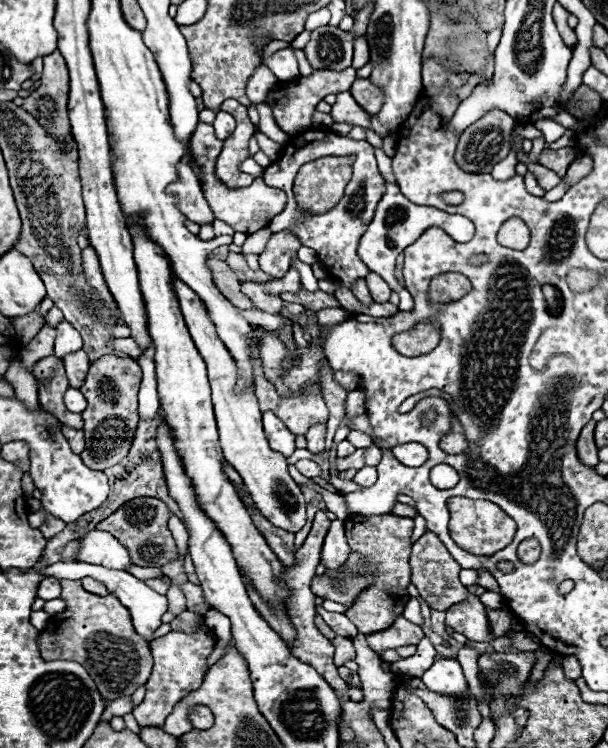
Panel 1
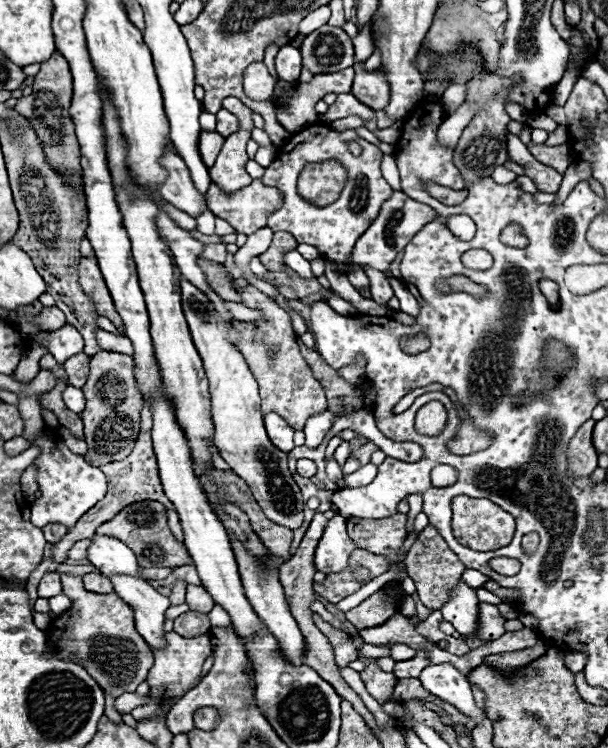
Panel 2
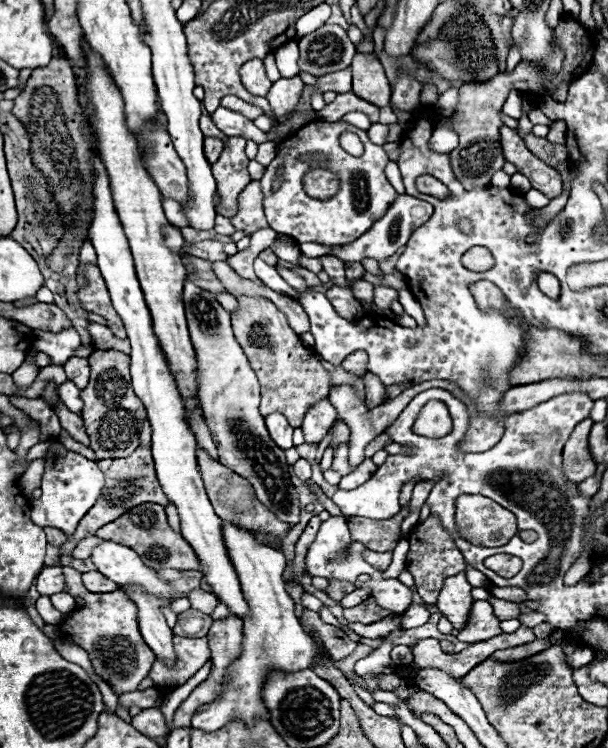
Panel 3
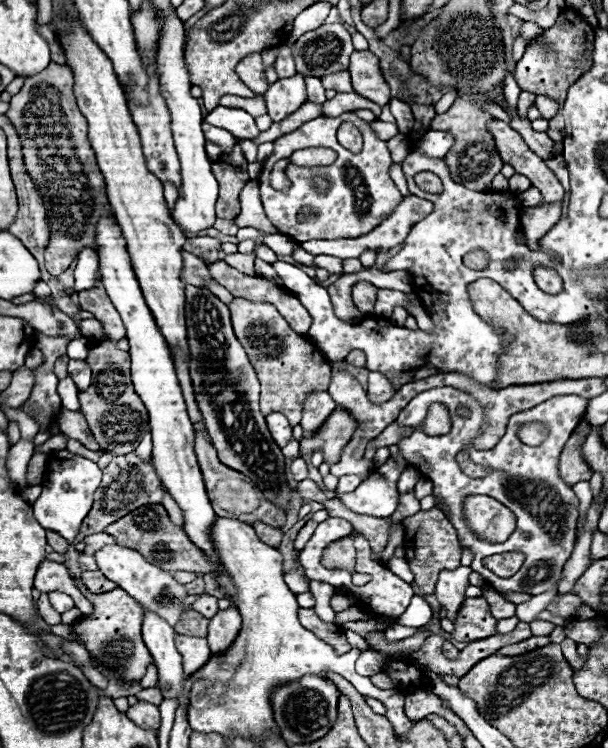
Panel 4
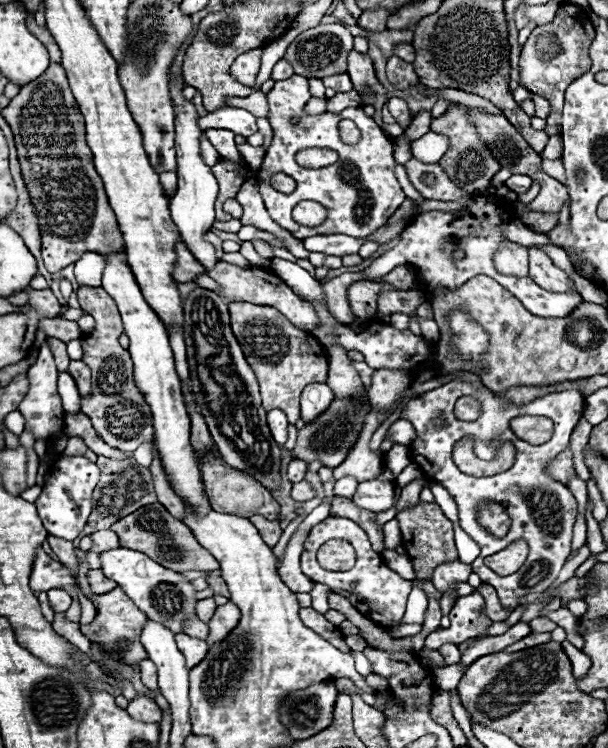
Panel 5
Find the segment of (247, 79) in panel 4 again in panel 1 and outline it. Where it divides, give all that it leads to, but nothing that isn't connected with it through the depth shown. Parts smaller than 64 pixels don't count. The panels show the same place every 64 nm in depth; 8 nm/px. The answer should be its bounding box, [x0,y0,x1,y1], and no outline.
[246,66,278,104]

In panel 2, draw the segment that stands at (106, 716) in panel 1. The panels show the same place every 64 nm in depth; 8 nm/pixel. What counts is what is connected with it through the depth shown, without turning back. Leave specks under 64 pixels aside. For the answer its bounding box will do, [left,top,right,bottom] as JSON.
[114,692,148,714]

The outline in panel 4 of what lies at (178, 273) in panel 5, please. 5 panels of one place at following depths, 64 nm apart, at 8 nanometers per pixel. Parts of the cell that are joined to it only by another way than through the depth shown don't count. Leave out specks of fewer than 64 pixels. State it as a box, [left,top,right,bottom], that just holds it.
[182,250,214,286]

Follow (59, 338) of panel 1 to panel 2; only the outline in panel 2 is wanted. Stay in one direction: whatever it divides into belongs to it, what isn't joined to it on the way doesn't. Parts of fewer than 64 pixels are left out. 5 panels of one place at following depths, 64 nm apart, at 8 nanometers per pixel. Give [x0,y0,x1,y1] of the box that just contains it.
[36,324,84,362]

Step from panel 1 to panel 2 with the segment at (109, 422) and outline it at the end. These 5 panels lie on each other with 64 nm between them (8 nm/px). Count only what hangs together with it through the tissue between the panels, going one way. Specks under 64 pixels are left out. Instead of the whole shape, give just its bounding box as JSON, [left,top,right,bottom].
[80,352,142,468]

